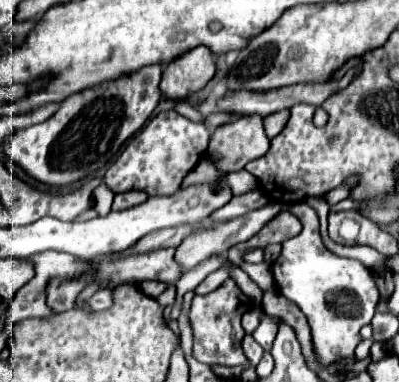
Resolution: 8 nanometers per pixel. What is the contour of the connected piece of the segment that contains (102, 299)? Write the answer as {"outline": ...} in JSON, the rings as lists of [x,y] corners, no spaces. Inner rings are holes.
{"outline":[[[101,289],[101,291],[97,291],[93,297],[89,297],[85,303],[87,303],[87,307],[93,309],[93,311],[107,309],[107,307],[111,307],[111,303],[113,303],[111,293],[113,293],[111,289]]]}

